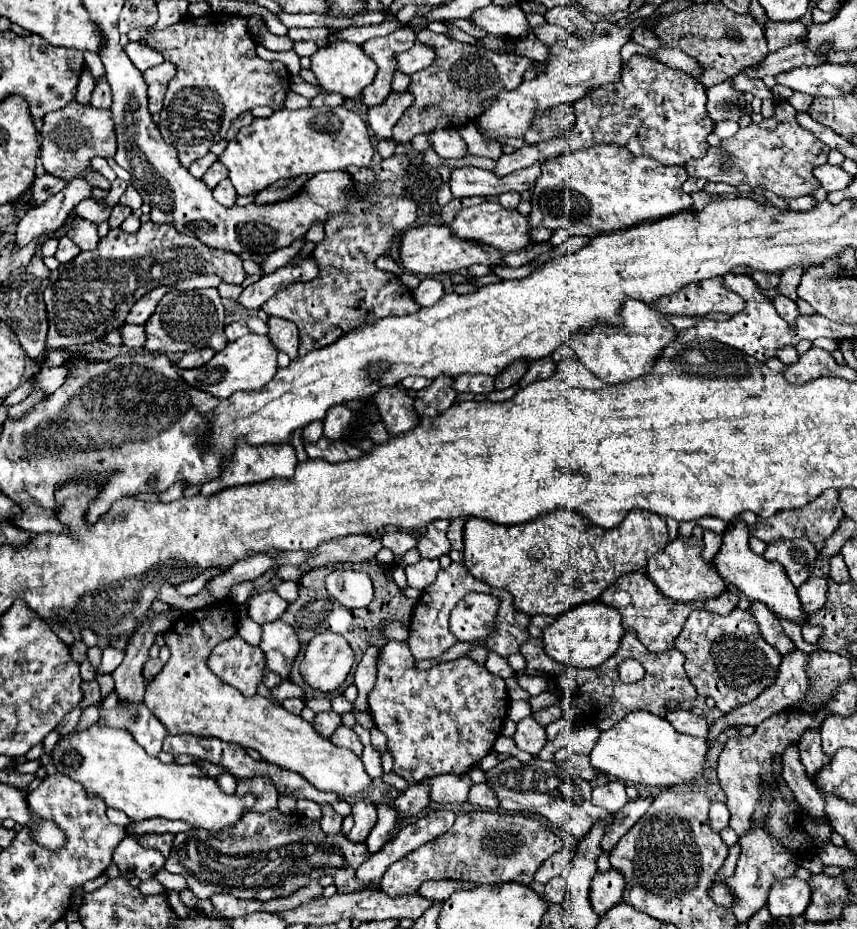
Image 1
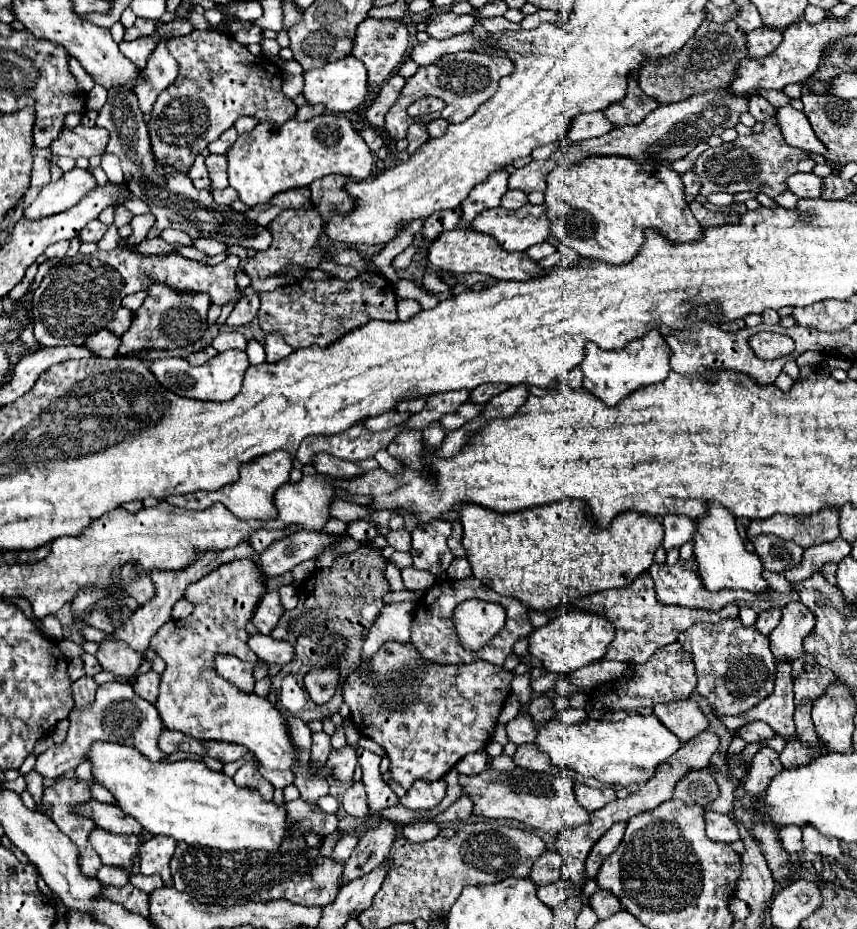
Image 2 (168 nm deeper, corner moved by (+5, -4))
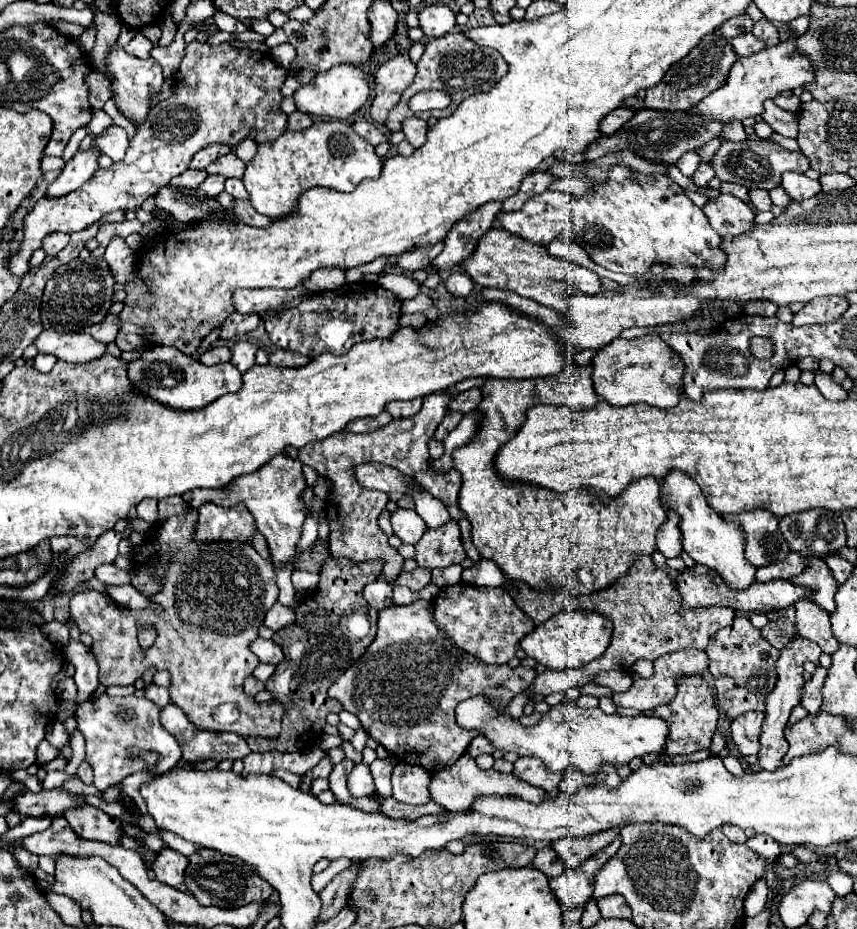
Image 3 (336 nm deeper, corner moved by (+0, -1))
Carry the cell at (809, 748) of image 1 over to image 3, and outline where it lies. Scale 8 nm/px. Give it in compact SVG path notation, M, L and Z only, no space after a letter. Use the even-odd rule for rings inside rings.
M817 665L817 671L813 673L811 681L807 681L803 685L803 693L801 693L801 707L805 707L811 715L817 715L821 711L821 687L823 681L827 677L827 669Z

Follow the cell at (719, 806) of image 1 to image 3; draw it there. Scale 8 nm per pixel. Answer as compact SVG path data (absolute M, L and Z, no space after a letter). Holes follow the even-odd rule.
M721 825L721 831L723 831L733 843L745 843L745 841L747 841L745 833L743 833L739 827L735 827L735 825Z

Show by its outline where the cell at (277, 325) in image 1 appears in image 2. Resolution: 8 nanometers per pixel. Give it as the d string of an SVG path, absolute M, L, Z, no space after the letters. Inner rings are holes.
M278 334L266 336L264 348L266 348L266 362L270 362L270 364L276 364L276 362L280 362L282 358L286 358L288 354L292 354L292 348L290 348L290 346L282 340L282 336L278 336Z

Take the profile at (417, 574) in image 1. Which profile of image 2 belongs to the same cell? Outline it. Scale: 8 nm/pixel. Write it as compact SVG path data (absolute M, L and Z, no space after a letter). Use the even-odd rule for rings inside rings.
M404 568L402 570L402 582L408 590L428 590L434 584L434 576L426 570L416 570L416 568Z

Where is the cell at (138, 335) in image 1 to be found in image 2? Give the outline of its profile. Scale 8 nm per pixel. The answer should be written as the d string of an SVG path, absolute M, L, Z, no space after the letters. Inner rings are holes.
M102 328L94 336L90 336L90 340L86 340L84 346L98 358L112 358L118 350L118 342L120 342L118 336L114 336L112 332Z

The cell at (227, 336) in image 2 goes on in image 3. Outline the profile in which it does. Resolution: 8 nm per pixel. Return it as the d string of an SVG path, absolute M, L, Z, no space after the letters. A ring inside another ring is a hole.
M239 341L231 347L231 363L241 371L245 373L253 363L255 363L255 351L257 351L257 345L255 343L249 343L249 341Z

